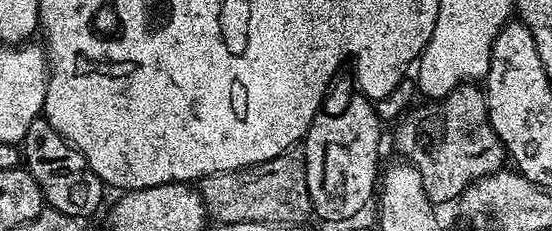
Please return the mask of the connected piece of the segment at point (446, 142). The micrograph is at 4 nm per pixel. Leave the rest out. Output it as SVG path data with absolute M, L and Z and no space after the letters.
M464 82L455 88L446 98L435 102L430 107L418 107L409 112L397 124L398 132L394 135L394 143L398 146L399 156L405 157L409 162L417 166L418 172L422 174L424 189L428 193L430 202L441 205L451 199L457 200L467 187L471 187L477 179L482 179L494 171L503 170L508 156L506 148L496 137L496 133L490 127L486 117L486 97L481 86L473 82Z

